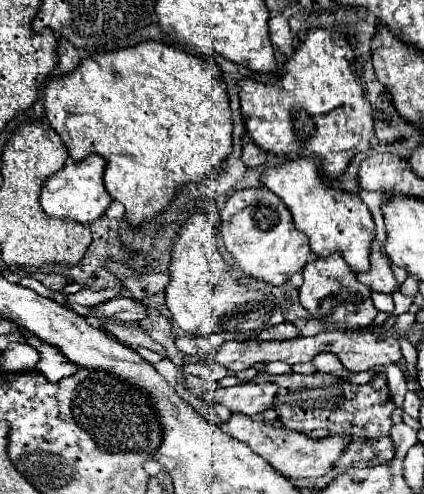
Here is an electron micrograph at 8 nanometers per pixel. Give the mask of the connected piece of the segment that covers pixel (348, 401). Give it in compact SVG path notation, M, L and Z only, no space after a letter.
M286 373L286 375L256 375L256 383L274 383L278 387L274 395L274 411L278 413L278 425L284 429L292 429L298 433L304 433L312 439L324 439L330 435L350 435L352 441L346 445L342 451L342 457L338 465L326 475L326 477L336 477L348 467L368 467L368 465L378 465L378 463L388 463L394 457L394 443L390 439L390 413L396 409L394 399L386 387L386 375L380 373L378 379L372 379L366 385L352 385L344 379L338 379L334 375L326 373L310 373L310 375L300 375L300 373Z

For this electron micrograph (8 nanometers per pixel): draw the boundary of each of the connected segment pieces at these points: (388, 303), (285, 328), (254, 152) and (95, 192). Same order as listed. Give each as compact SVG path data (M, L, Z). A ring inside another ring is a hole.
M372 293L372 301L376 305L378 311L386 313L386 315L392 315L394 311L394 303L392 303L392 297L390 295L382 295L382 293Z
M280 323L258 335L258 339L262 339L262 341L288 341L288 339L296 339L296 337L300 337L300 331L292 323Z
M248 141L244 147L242 147L242 161L248 169L258 169L266 163L266 153L262 149L258 149L252 141Z
M90 155L80 163L68 163L64 169L54 173L44 181L42 195L40 195L40 205L48 217L54 219L70 219L82 225L88 225L96 219L100 219L106 209L112 203L112 197L108 195L102 175L104 175L104 165L106 161L100 155Z

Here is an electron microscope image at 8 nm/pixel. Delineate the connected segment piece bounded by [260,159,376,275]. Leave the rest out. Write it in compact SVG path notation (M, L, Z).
M306 159L286 161L280 167L268 169L266 173L262 173L260 181L288 205L294 227L308 237L312 253L316 257L322 259L340 251L352 273L358 275L370 271L370 249L376 237L376 227L368 207L358 195L328 187L320 179L316 163Z

